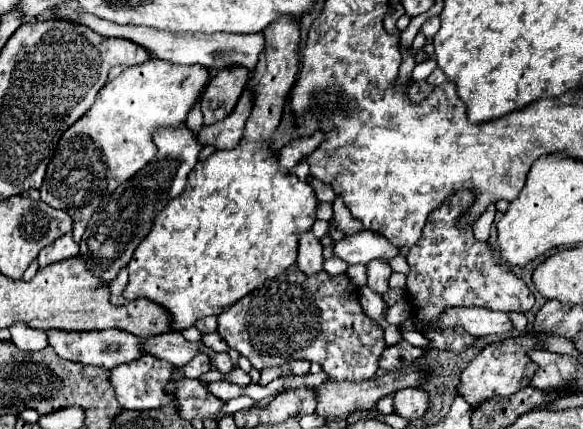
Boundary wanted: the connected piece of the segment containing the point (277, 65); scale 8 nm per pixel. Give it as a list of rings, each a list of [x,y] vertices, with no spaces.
[[[277,18],[263,30],[263,38],[265,50],[259,54],[259,62],[249,84],[255,94],[255,104],[241,144],[233,150],[215,150],[207,160],[195,164],[185,190],[155,216],[147,238],[137,246],[131,262],[127,264],[129,282],[123,296],[127,300],[147,298],[165,308],[171,318],[169,326],[175,332],[193,326],[205,316],[219,316],[227,306],[253,292],[265,280],[283,274],[283,270],[287,270],[287,266],[291,266],[297,258],[299,234],[309,230],[315,222],[317,200],[313,188],[297,176],[283,174],[275,152],[271,152],[267,144],[281,122],[287,92],[295,84],[295,76],[299,72],[299,18]]]

